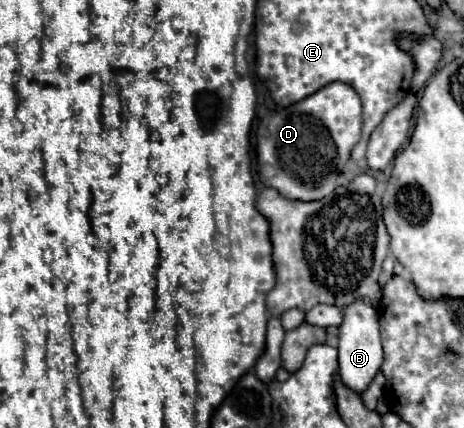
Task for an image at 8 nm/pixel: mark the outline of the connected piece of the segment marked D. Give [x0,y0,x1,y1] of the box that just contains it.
[257,82,361,200]

